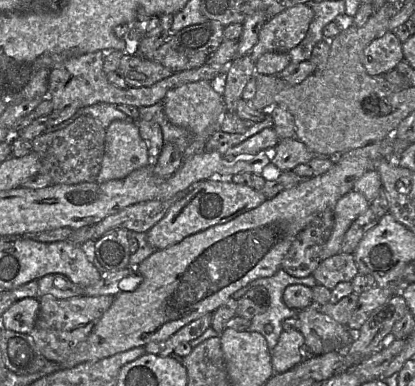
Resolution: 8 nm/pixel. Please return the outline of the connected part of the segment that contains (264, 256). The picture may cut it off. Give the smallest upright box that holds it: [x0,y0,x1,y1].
[61,137,392,369]

